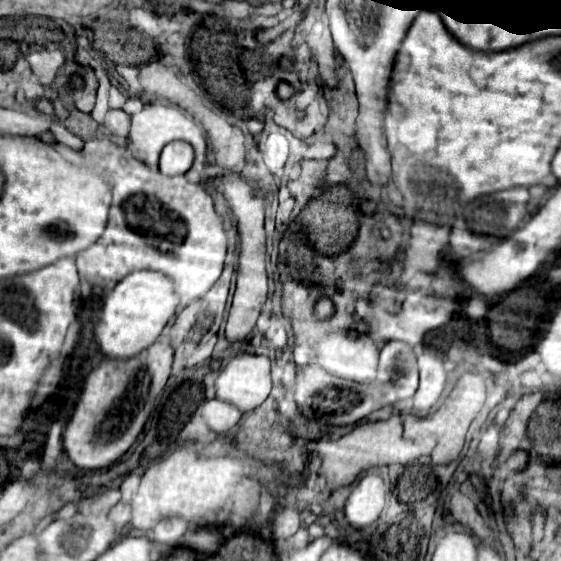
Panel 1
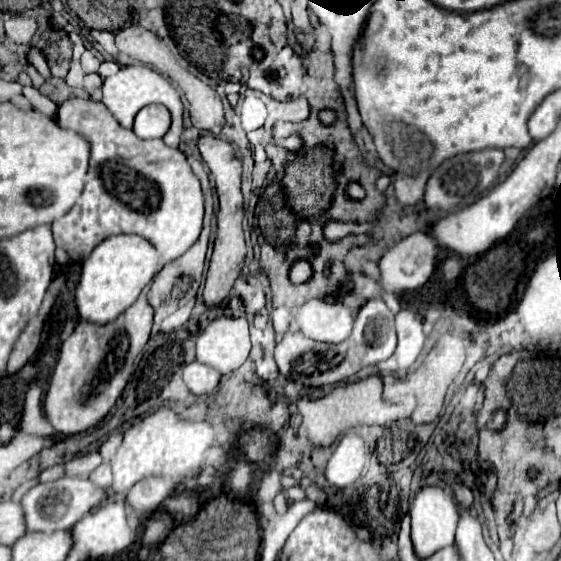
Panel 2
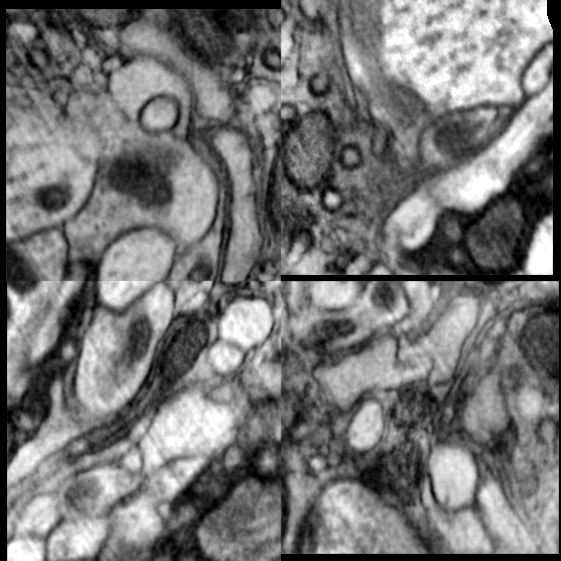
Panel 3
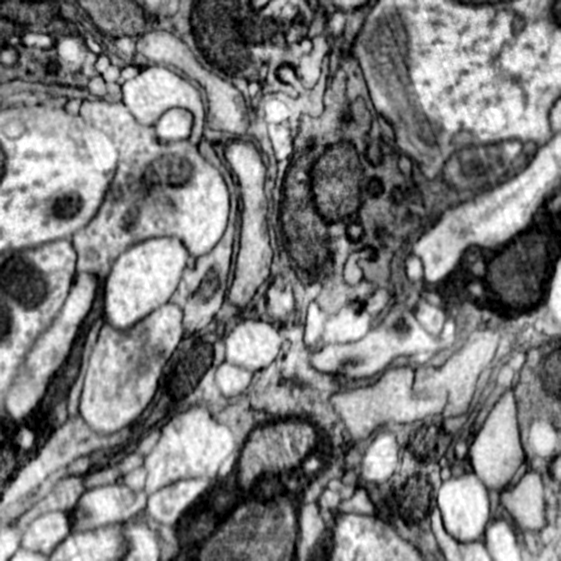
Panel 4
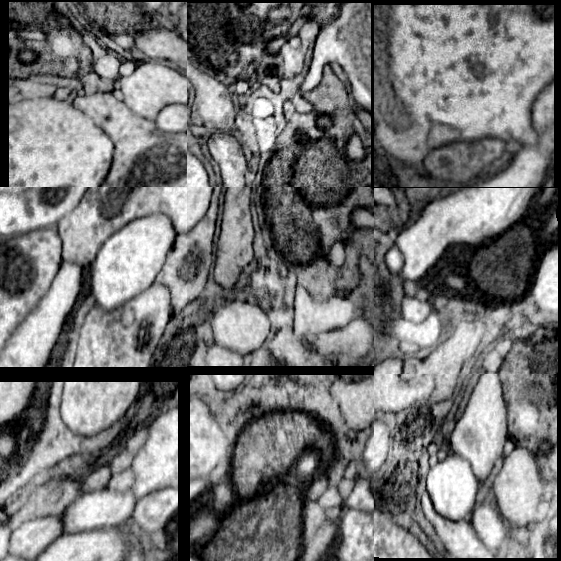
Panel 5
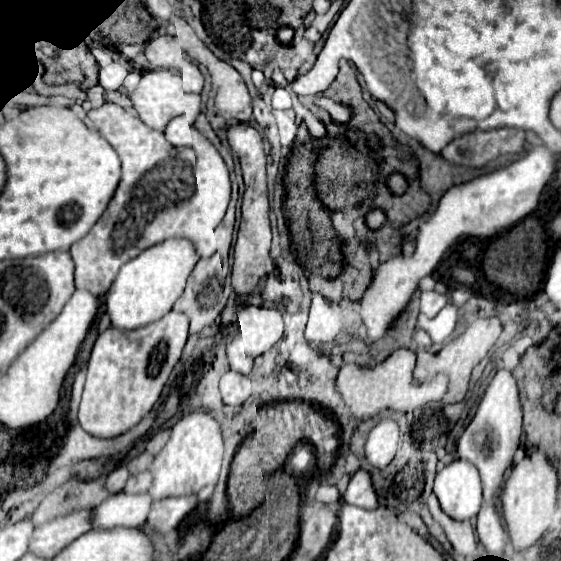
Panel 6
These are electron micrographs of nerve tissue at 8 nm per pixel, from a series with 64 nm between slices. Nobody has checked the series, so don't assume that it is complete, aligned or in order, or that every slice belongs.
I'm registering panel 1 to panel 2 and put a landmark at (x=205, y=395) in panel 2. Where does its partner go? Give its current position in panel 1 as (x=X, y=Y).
(x=226, y=431)

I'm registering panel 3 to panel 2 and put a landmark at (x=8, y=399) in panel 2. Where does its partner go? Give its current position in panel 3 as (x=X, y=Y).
(x=32, y=393)

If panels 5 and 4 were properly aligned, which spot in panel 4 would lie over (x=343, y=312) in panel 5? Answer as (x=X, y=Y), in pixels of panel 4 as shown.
(x=355, y=325)

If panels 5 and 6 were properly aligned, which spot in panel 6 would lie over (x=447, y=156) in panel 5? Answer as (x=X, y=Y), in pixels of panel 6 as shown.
(x=465, y=146)

